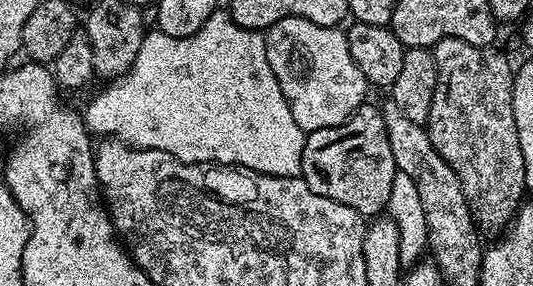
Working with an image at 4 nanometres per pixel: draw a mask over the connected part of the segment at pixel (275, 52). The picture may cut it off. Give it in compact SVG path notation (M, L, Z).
M285 17L265 30L264 36L268 63L280 83L280 91L284 91L284 99L288 99L292 119L296 119L296 123L300 123L300 127L307 134L344 123L367 100L366 76L362 74L360 67L356 67L356 59L352 59L352 51L348 51L348 39L341 28L312 23L303 17Z

